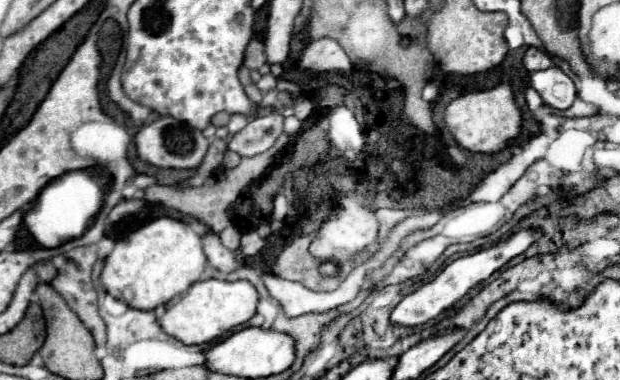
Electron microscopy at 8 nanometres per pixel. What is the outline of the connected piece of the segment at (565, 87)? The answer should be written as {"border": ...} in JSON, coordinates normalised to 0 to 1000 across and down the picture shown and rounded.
{"border":[[[902,176],[863,187],[856,197],[856,224],[892,287],[918,287],[924,276],[924,261],[931,255],[921,203],[911,197]]]}

